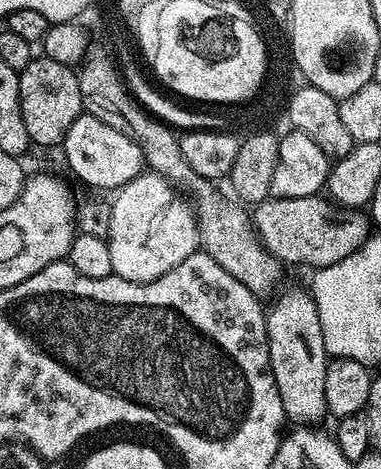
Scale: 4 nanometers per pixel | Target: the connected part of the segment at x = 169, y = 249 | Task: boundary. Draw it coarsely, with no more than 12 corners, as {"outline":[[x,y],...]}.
{"outline":[[137,175],[113,196],[118,278],[151,283],[199,250],[175,188]]}

